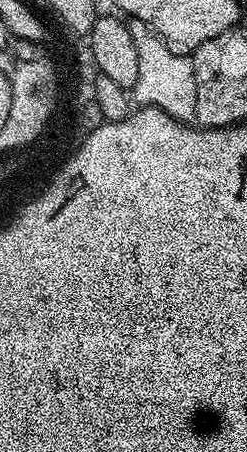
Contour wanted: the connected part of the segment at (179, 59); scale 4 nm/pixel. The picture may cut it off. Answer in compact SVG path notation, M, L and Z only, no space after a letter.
M130 19L130 32L136 41L136 54L140 57L140 73L136 73L136 85L132 88L135 104L158 107L179 121L190 121L196 113L196 77L193 62L187 56L172 53L168 45L144 21Z

